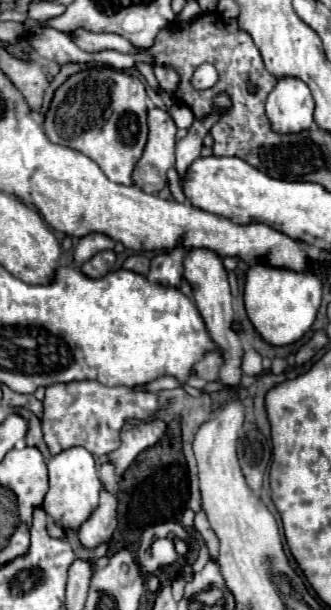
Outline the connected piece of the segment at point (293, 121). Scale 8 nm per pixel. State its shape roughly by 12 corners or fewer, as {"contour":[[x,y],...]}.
{"contour":[[279,78],[267,98],[275,132],[313,126],[315,100],[301,78]]}

